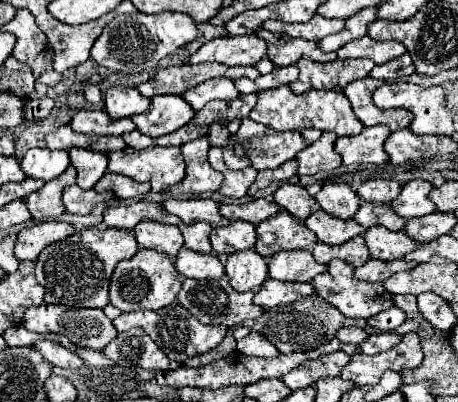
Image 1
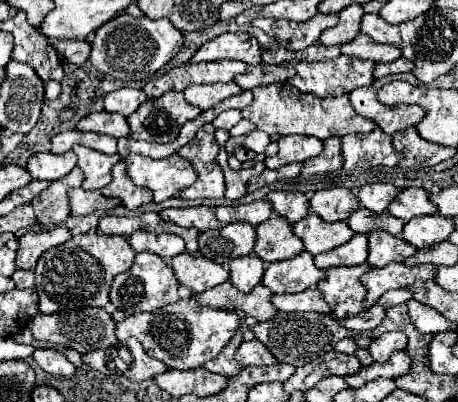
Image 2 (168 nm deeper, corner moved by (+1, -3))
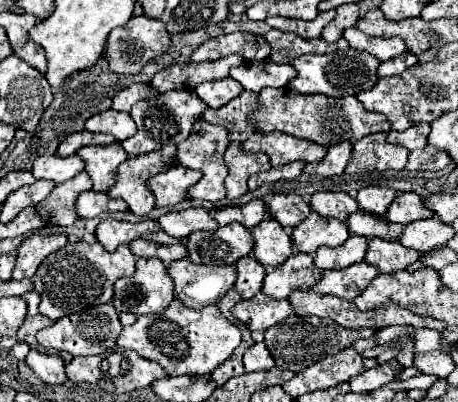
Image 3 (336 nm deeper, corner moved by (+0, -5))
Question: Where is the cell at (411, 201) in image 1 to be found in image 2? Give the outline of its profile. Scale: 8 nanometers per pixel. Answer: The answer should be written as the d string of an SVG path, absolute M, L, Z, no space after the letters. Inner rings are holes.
M406 188L400 190L400 194L396 196L396 200L388 206L388 212L404 222L418 218L418 216L426 216L426 214L434 214L436 206L432 204L432 200L428 198L428 192L424 188Z

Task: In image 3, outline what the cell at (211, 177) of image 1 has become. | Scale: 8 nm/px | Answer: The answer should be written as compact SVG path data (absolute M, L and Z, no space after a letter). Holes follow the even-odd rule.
M201 118L193 124L193 130L189 134L187 140L183 140L177 148L177 160L181 166L185 168L191 168L191 170L199 170L203 172L203 178L189 188L189 198L193 200L209 200L209 202L215 202L215 200L223 200L225 198L225 178L229 174L225 162L223 162L223 154L227 150L227 146L231 144L229 140L229 132L223 128L223 126L213 126L209 122L203 122Z

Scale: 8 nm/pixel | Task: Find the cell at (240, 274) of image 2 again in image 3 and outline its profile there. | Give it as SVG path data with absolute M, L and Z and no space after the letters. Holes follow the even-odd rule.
M245 256L241 258L237 264L237 282L235 282L235 290L237 294L243 298L243 300L249 300L253 298L255 294L261 292L261 286L263 286L263 278L265 278L265 268L253 260L251 256Z

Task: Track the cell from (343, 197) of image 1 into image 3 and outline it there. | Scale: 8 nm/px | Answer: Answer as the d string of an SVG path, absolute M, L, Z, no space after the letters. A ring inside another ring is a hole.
M317 192L311 196L309 206L319 216L337 218L341 222L345 222L347 216L359 208L357 202L347 192Z

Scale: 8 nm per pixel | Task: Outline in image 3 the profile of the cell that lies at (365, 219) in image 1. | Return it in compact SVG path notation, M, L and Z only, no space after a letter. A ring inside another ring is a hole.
M363 210L353 212L347 218L347 228L351 234L365 236L365 238L387 238L387 240L397 240L403 232L403 226L393 224L381 216L371 216Z

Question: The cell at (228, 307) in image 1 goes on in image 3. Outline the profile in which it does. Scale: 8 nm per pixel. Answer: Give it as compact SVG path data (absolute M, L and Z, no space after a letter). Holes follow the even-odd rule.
M259 292L251 300L242 300L240 312L234 317L246 324L249 330L265 332L267 328L275 326L277 322L285 320L291 314L293 314L293 308L287 298L277 300Z

